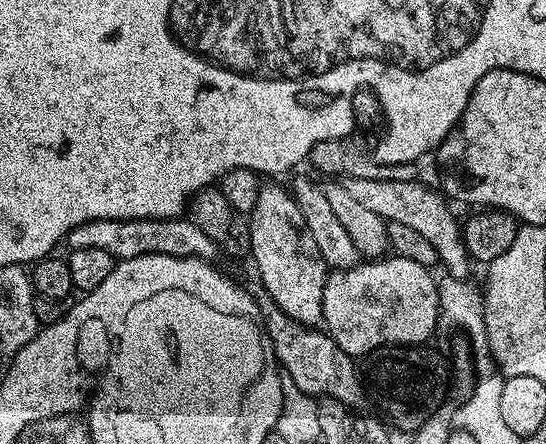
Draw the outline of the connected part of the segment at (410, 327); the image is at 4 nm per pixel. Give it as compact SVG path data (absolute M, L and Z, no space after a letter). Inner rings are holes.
M398 255L328 272L322 317L326 332L353 359L389 345L419 347L430 342L431 332L440 324L439 287L431 273L428 266Z

